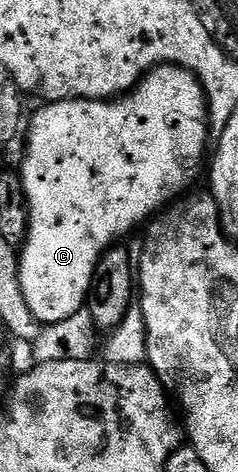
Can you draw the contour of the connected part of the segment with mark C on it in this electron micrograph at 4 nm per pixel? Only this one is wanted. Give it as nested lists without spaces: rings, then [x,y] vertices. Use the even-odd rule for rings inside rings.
[[[157,66],[155,70],[149,70],[129,94],[113,100],[67,98],[65,100],[50,100],[42,105],[46,106],[40,107],[35,112],[31,122],[29,119],[30,143],[26,146],[26,155],[22,158],[22,170],[20,169],[22,191],[26,193],[26,209],[30,212],[30,226],[26,229],[26,241],[20,247],[18,279],[20,280],[20,288],[24,292],[24,300],[28,300],[28,308],[34,319],[39,324],[49,324],[68,320],[77,310],[87,305],[90,285],[94,279],[94,269],[98,267],[103,254],[111,246],[119,240],[133,235],[139,229],[137,228],[138,225],[141,227],[147,220],[153,219],[159,211],[183,197],[191,189],[191,187],[189,188],[190,181],[197,176],[201,166],[203,169],[204,163],[207,161],[208,144],[206,148],[206,141],[209,138],[211,141],[212,127],[208,121],[206,93],[198,75],[193,74],[191,70],[185,70],[183,66]]]

